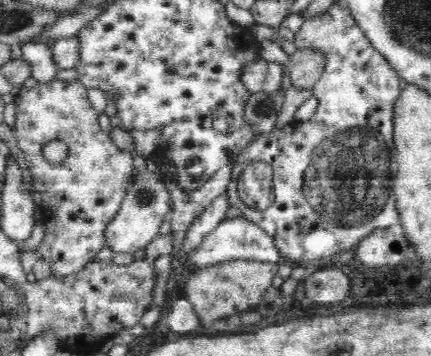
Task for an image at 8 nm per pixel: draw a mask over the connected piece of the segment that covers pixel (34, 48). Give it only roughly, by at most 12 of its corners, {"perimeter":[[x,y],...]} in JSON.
{"perimeter":[[43,40],[20,46],[21,59],[39,83],[55,76],[52,47]]}

